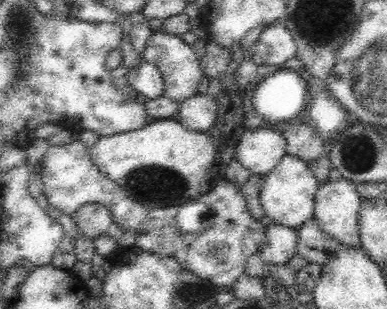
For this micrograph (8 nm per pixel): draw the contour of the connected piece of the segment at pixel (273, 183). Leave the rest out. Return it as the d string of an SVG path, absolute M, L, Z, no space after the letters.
M286 154L268 175L262 177L259 201L265 215L276 225L295 229L313 217L315 191L318 186L319 181L310 171L309 165Z

